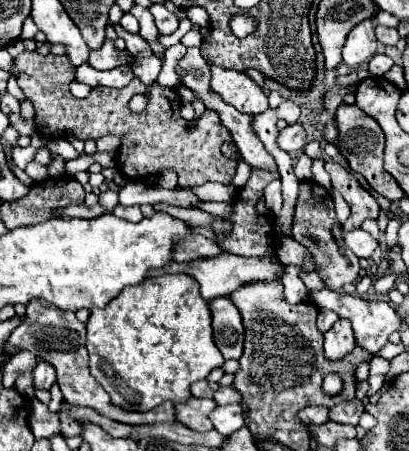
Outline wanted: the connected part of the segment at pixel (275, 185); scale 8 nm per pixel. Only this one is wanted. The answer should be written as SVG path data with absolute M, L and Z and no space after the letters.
M274 180L264 189L265 204L270 208L275 218L278 217L282 210L281 182L276 181L280 180Z

